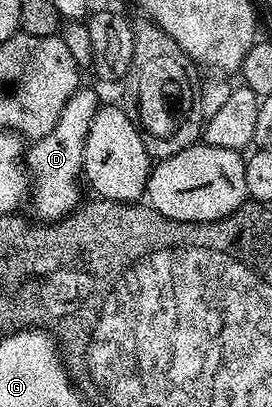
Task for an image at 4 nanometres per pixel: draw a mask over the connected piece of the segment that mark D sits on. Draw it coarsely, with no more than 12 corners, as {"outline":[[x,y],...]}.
{"outline":[[79,86],[24,155],[38,221],[83,202],[84,141],[100,100]]}

